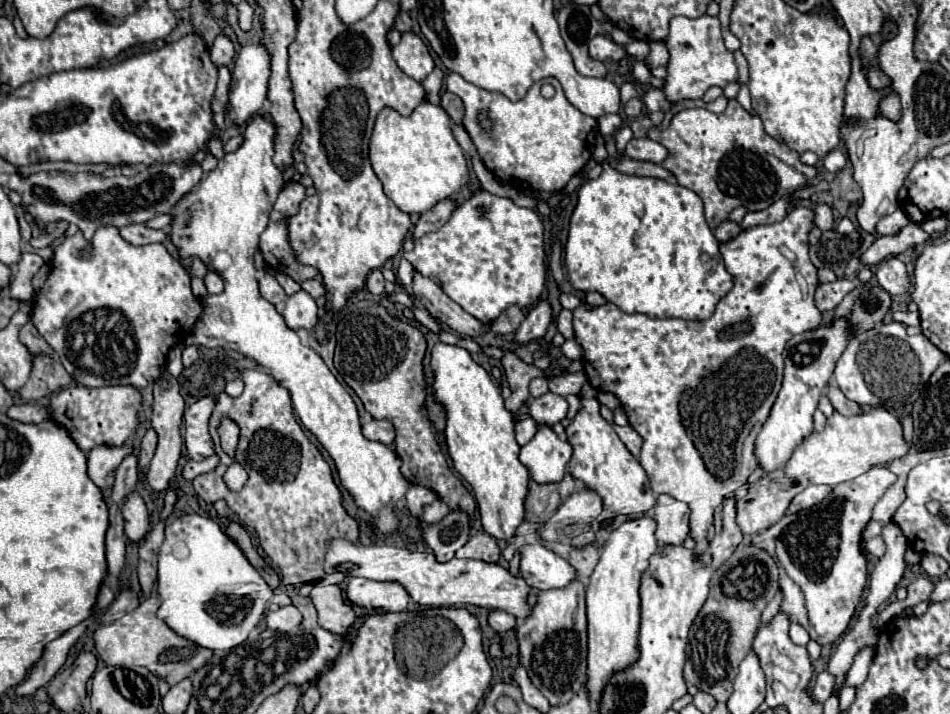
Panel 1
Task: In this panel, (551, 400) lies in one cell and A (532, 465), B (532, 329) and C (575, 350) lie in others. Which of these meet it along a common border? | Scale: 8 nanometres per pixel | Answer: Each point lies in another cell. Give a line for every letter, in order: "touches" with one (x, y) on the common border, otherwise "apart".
A: touches (546, 423)
B: apart
C: apart

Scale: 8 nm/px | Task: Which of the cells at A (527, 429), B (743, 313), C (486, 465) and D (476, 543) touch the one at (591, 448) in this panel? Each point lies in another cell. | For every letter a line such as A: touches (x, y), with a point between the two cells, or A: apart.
A: apart
B: touches (647, 476)
C: apart
D: apart

